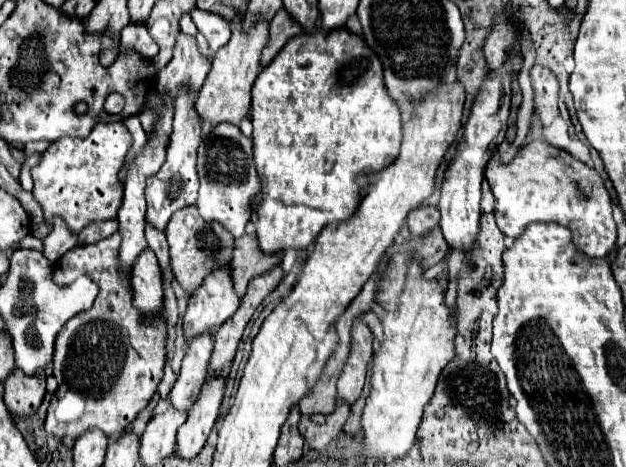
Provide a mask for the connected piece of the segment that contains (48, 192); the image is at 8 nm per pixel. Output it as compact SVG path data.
M97 122L85 140L61 138L57 142L53 142L43 152L39 164L31 168L31 176L35 182L33 196L43 208L43 222L53 226L55 218L61 218L71 232L79 234L93 220L115 218L117 210L121 206L121 200L123 200L123 186L117 180L117 172L123 166L123 160L131 148L131 142L133 142L131 134L123 122Z

